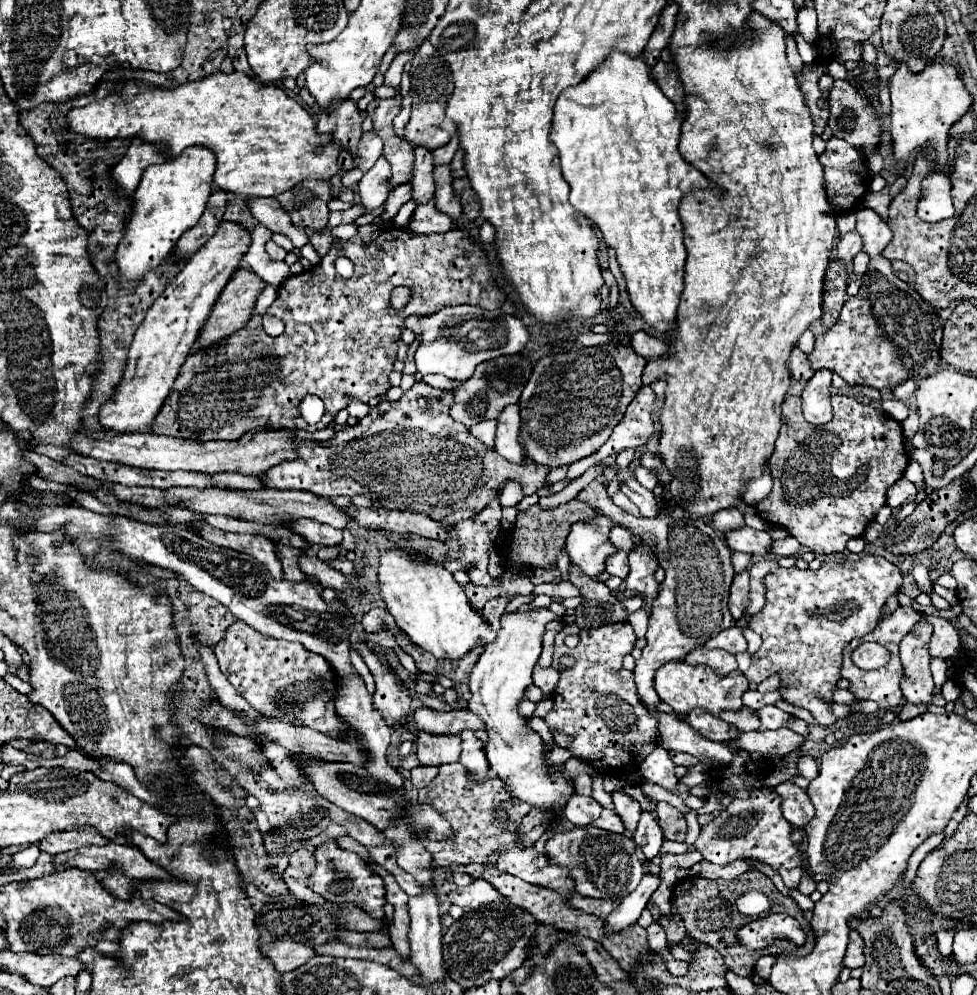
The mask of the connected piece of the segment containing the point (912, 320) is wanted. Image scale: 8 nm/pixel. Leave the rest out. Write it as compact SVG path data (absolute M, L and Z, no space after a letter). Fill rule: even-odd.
M866 207L858 209L856 217L856 231L864 239L862 251L868 253L870 263L858 295L844 303L842 313L830 331L816 335L814 351L808 355L810 367L814 371L830 369L848 383L872 385L876 389L892 389L914 375L920 375L920 379L930 377L940 365L944 321L910 283L900 281L892 273L890 261L880 255L892 241L892 231L886 221Z

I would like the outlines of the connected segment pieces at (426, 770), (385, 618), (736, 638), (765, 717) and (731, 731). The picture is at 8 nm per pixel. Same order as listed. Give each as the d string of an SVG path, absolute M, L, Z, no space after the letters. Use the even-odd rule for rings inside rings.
M414 767L412 771L412 777L410 777L410 781L412 781L412 785L416 787L416 789L422 789L422 787L428 787L430 785L430 781L438 775L438 769L436 767Z
M374 607L374 609L370 609L364 617L362 617L362 627L368 631L368 633L378 633L378 631L382 631L382 625L388 625L388 627L392 627L392 629L396 629L398 631L398 627L396 627L396 623L394 623L394 617L386 611L386 609L382 609L382 607Z
M734 625L734 627L722 631L722 633L716 635L714 639L710 639L706 645L708 645L710 649L724 649L724 651L728 651L728 653L732 653L732 655L742 653L742 651L748 649L748 641L744 639L742 627L738 627L738 625Z
M766 705L759 709L758 713L761 721L759 730L761 731L787 727L803 736L809 732L806 722L782 711L775 705Z
M694 709L686 717L680 717L680 719L690 723L700 735L704 735L706 739L712 739L712 741L728 741L738 735L738 731L734 727L730 727L722 719L706 713L706 711L700 711L700 709Z

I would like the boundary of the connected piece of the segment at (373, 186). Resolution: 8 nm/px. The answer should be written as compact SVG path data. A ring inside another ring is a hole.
M380 157L376 165L370 171L366 171L364 177L360 179L358 195L360 195L360 205L364 207L366 213L378 209L386 201L392 189L388 179L390 179L390 165L384 157Z

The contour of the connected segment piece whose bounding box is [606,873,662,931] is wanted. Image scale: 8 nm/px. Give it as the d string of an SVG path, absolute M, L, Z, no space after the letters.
M646 873L640 881L640 885L622 899L622 903L606 917L606 931L620 931L632 923L638 921L642 909L646 907L650 895L658 889L660 885L660 875L654 875L654 873Z

